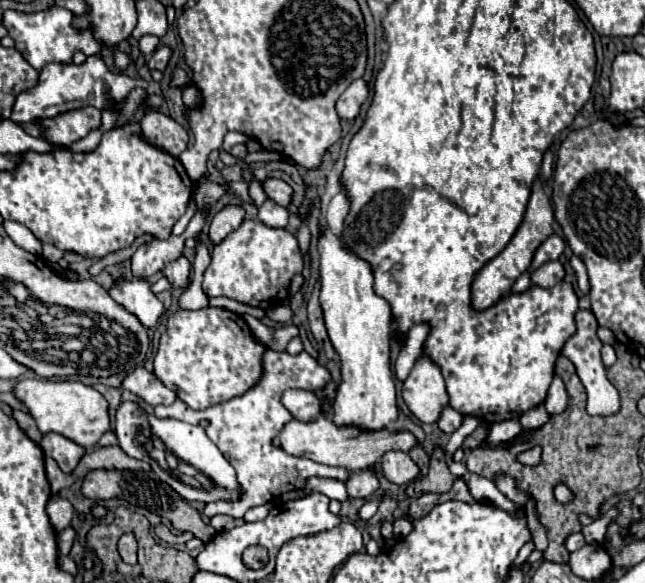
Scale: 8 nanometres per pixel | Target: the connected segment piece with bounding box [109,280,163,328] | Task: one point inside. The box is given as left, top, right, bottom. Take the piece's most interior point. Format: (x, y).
(135, 296)

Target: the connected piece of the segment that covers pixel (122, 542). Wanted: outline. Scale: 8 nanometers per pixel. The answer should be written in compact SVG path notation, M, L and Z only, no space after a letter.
M123 534L119 538L119 542L117 542L117 550L119 550L121 558L127 564L135 564L137 562L137 542L135 542L133 534Z

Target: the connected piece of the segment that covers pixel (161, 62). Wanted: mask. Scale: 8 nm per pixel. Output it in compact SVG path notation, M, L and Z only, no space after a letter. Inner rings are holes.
M159 46L155 52L153 52L153 58L149 60L149 68L157 68L157 70L165 70L167 64L169 64L169 58L171 58L171 48L169 46Z

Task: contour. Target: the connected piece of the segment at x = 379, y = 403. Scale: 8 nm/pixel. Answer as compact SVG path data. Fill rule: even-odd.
M325 232L319 238L319 258L321 258L321 308L329 340L341 362L341 384L337 386L333 402L333 422L337 426L357 426L359 430L385 430L391 422L397 420L397 398L395 398L395 380L391 370L391 306L373 292L373 274L367 262L351 256L341 238Z

